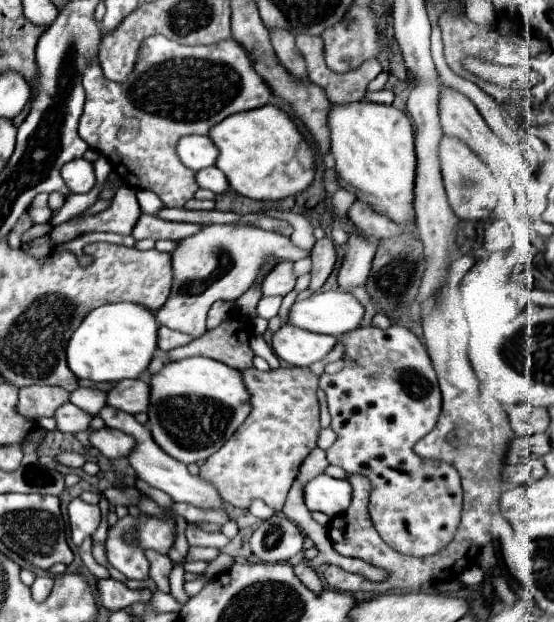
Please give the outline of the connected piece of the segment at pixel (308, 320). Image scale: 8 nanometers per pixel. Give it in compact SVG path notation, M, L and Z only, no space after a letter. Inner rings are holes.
M346 291L312 293L308 299L294 303L290 309L292 325L334 337L358 329L362 317L364 305Z

